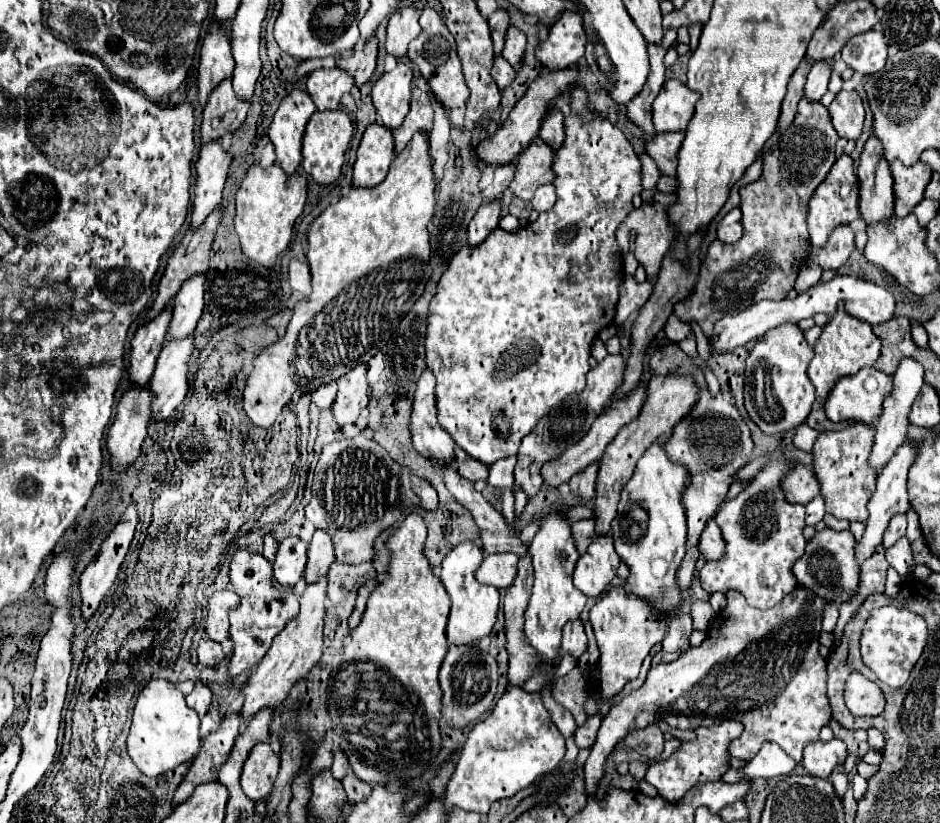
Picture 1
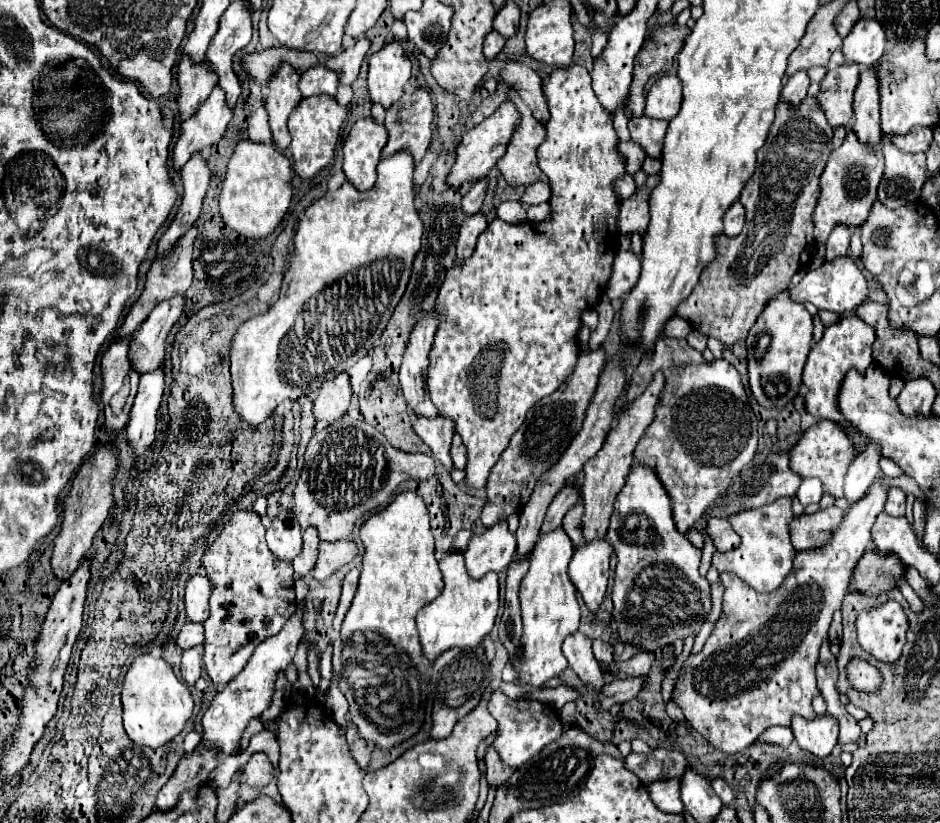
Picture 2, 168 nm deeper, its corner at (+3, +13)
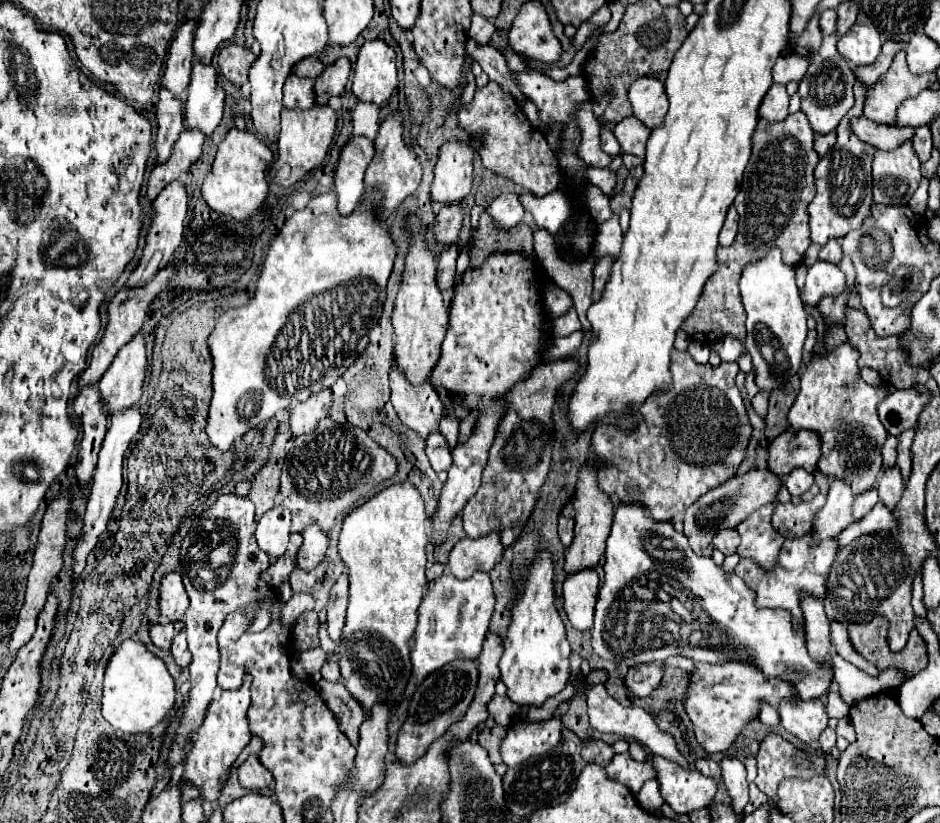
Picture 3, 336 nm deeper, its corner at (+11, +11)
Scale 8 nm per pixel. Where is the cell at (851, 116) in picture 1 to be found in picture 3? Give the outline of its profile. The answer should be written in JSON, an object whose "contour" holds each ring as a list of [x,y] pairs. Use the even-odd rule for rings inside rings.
{"contour":[[[836,54],[828,60],[822,60],[820,56],[816,56],[810,62],[808,72],[804,74],[804,78],[798,84],[798,94],[800,94],[800,102],[802,102],[800,110],[806,114],[810,128],[816,134],[828,134],[828,132],[836,130],[840,120],[854,106],[852,86],[854,86],[854,72],[850,72],[848,62],[840,54]]]}

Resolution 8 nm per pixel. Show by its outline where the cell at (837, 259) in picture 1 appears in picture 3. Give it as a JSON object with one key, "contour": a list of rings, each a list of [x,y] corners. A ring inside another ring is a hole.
{"contour":[[[838,240],[828,242],[828,244],[820,250],[820,260],[832,262],[832,264],[840,264],[840,260],[842,260],[842,248],[840,248]]]}

